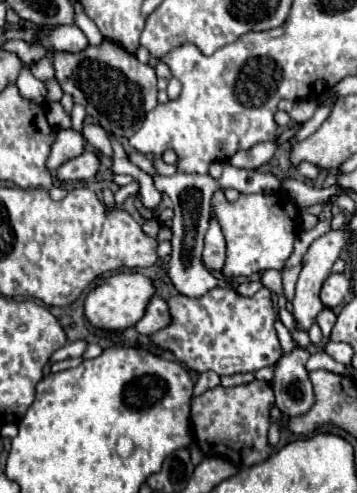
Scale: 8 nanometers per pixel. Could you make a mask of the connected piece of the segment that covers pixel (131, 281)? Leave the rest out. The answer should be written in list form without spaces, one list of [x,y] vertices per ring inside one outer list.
[[[114,273],[106,279],[102,279],[100,285],[96,285],[84,303],[84,317],[98,329],[106,331],[124,331],[128,327],[134,327],[148,307],[148,299],[156,293],[152,279],[144,277],[142,273]]]

